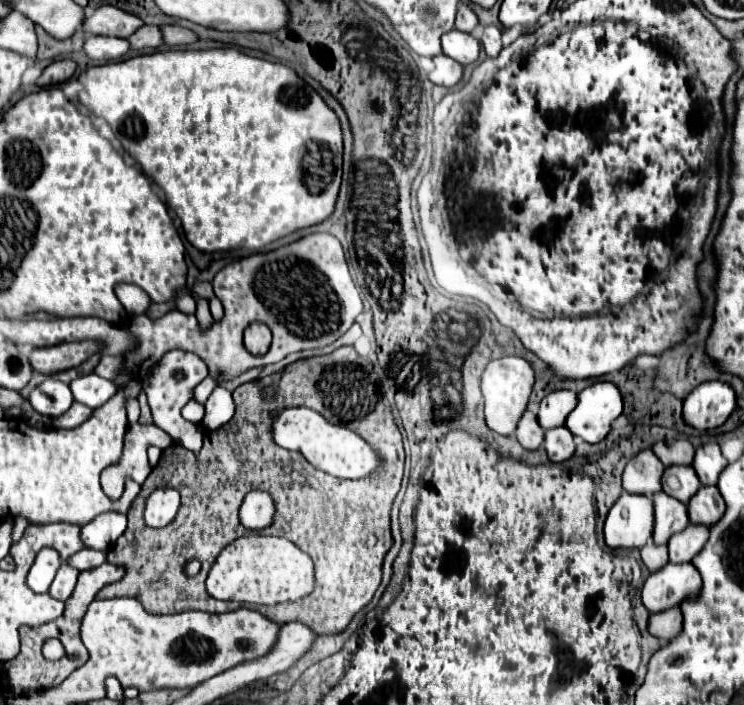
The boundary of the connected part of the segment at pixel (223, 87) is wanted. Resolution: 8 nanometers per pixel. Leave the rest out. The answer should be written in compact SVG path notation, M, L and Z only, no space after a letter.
M236 48L170 50L170 52L156 52L150 56L136 56L136 58L124 60L124 62L116 62L116 64L94 66L94 68L86 70L84 74L80 74L78 80L80 80L80 84L84 84L84 90L80 92L80 102L92 114L104 118L110 124L110 128L114 130L122 148L126 148L130 152L130 156L142 166L144 174L154 178L154 182L158 182L158 186L166 192L168 204L182 220L184 234L194 248L198 248L202 252L218 252L218 250L234 250L234 248L248 248L248 250L260 252L264 246L268 246L296 230L316 226L334 214L338 194L310 194L302 182L300 164L302 164L308 140L320 140L320 142L328 142L330 146L344 148L340 120L334 114L334 110L324 102L324 98L310 84L306 84L290 66L280 64L280 62L252 58L252 56L238 52Z

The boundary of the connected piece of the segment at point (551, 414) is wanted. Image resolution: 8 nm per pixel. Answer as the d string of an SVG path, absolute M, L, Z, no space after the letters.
M558 390L548 394L542 402L540 402L540 410L538 410L538 422L544 430L548 428L556 428L562 426L568 412L572 412L572 408L576 406L576 394L570 390Z

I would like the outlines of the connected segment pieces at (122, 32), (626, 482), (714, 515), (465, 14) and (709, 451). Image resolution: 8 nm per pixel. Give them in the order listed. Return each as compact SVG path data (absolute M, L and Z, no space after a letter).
M100 6L96 12L82 22L82 30L86 36L116 36L128 38L142 26L142 20L134 14L128 14L114 6Z
M642 450L626 464L622 486L626 492L652 496L660 492L660 472L664 472L664 464L660 464L658 456L652 450Z
M700 486L700 490L688 502L688 516L694 524L708 524L724 514L724 500L716 486Z
M460 4L458 16L456 16L456 30L474 32L476 26L478 26L478 16L474 14L474 10L468 4Z
M704 442L696 446L692 468L696 470L702 484L716 484L718 474L724 470L724 464L728 462L716 442Z

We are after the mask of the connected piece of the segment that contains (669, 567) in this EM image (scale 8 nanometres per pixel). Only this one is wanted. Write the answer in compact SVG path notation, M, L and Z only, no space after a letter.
M668 562L658 572L652 572L642 588L642 602L650 612L660 612L672 604L680 604L700 590L700 574L694 564Z

